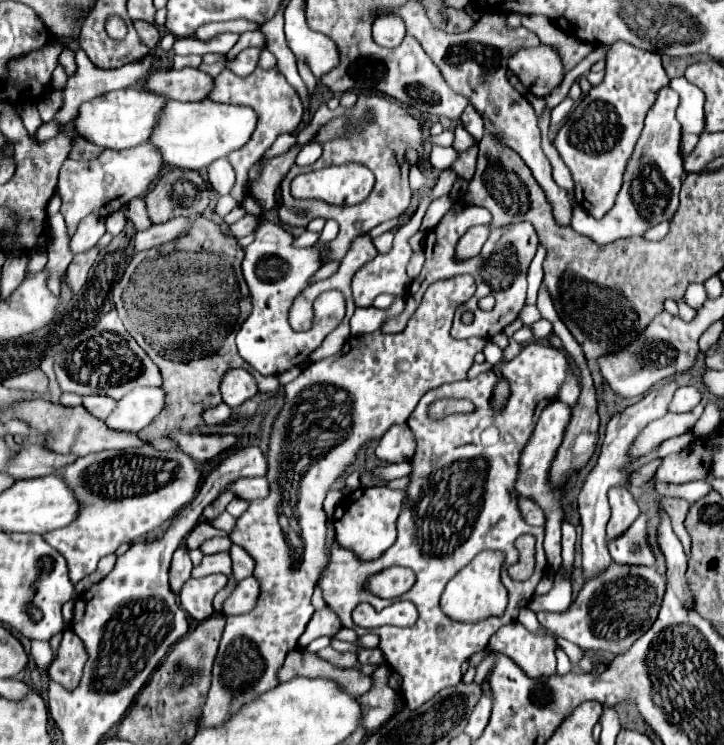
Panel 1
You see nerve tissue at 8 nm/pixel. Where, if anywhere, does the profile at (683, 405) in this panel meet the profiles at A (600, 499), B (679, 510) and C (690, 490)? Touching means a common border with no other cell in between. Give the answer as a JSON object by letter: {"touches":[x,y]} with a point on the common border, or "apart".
{"A":{"touches":[671,398]},"B":"apart","C":"apart"}

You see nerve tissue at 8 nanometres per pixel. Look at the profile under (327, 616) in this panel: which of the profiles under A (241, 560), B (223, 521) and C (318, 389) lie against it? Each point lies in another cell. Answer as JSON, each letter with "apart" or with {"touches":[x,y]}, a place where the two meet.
{"A":"apart","B":"apart","C":{"touches":[304,629]}}

